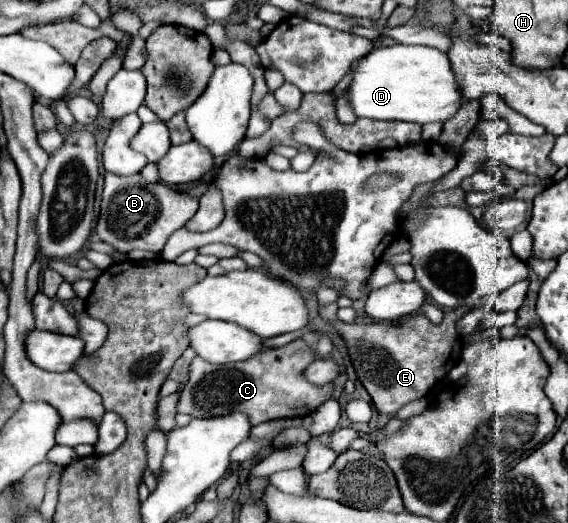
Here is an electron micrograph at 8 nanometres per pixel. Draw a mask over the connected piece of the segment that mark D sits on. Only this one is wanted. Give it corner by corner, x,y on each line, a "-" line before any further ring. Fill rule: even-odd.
382,46
360,60
356,68
350,102
356,116
372,120
404,120
414,124
446,122
466,102
458,90
456,76
446,52
430,46

